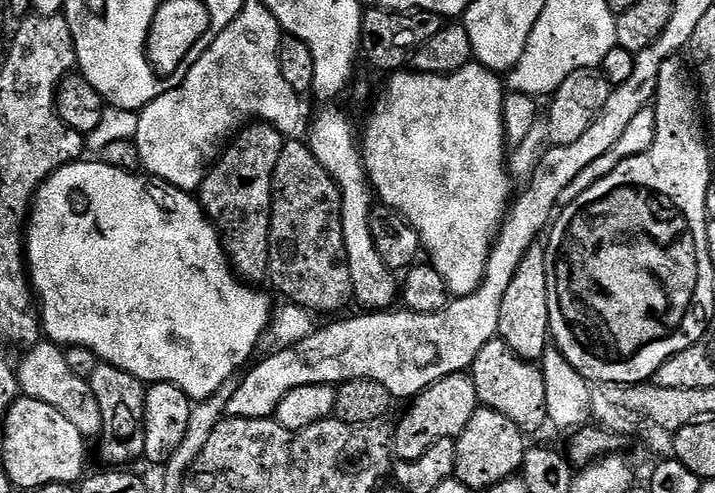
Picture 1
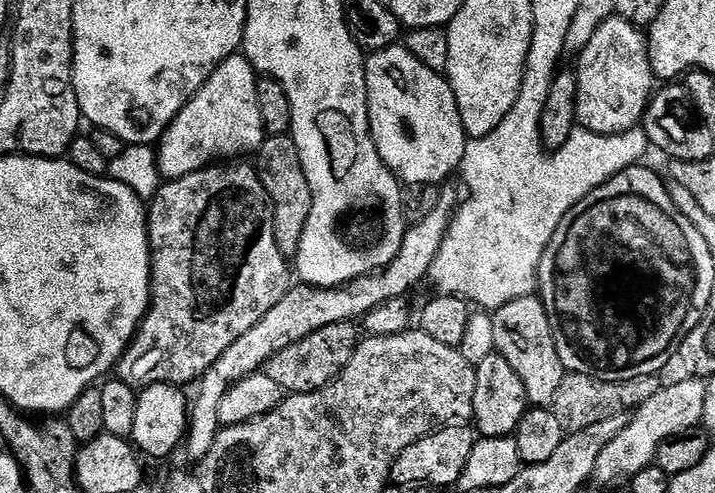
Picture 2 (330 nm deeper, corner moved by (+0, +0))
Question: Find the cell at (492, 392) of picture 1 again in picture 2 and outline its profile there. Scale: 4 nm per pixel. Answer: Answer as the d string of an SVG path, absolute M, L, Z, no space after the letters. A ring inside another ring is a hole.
M539 295L523 296L506 302L506 306L495 309L492 316L492 344L495 351L506 362L510 362L514 374L522 378L522 386L528 395L529 405L548 408L558 394L558 386L564 380L566 369L554 342L550 318Z

